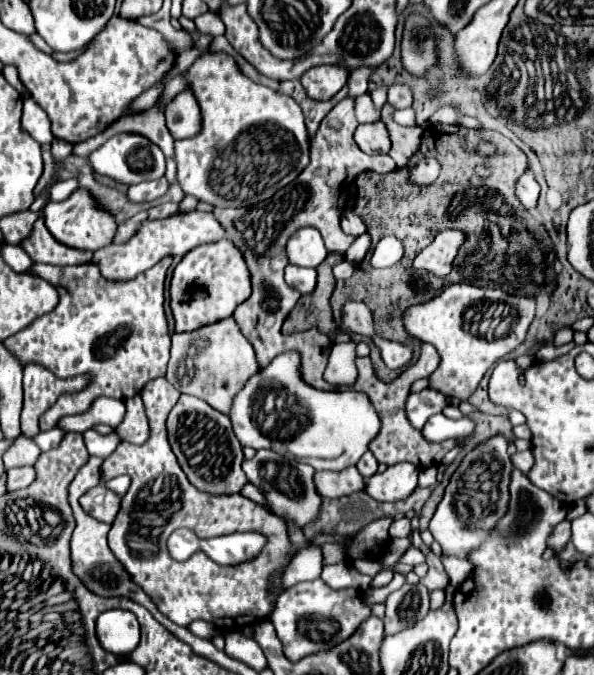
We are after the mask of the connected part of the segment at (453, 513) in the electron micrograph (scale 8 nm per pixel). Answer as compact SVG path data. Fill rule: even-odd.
M497 433L469 451L459 463L457 471L451 475L445 495L429 523L429 531L443 547L443 555L467 559L467 553L481 545L489 529L493 529L493 525L505 515L505 505L509 499L509 475L513 471L507 447L509 439L503 433Z

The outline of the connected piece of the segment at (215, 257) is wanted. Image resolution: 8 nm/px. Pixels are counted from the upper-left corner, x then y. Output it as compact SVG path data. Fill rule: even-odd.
M229 239L207 243L191 249L173 271L171 309L175 315L175 331L193 331L201 325L221 321L233 315L235 307L251 295L251 273L243 253Z

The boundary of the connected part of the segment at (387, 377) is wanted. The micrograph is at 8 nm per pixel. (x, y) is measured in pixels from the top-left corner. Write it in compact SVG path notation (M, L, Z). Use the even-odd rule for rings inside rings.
M373 347L373 351L371 351L371 359L373 359L373 365L375 365L375 369L377 369L377 377L383 379L383 381L391 381L391 379L393 379L393 377L391 377L391 371L385 367L385 363L383 363L377 347Z

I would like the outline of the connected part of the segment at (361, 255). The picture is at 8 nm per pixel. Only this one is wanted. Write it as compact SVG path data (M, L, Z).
M363 233L355 239L355 243L349 247L349 253L347 253L347 261L349 263L361 263L369 251L369 245L371 245L371 237L369 233Z

